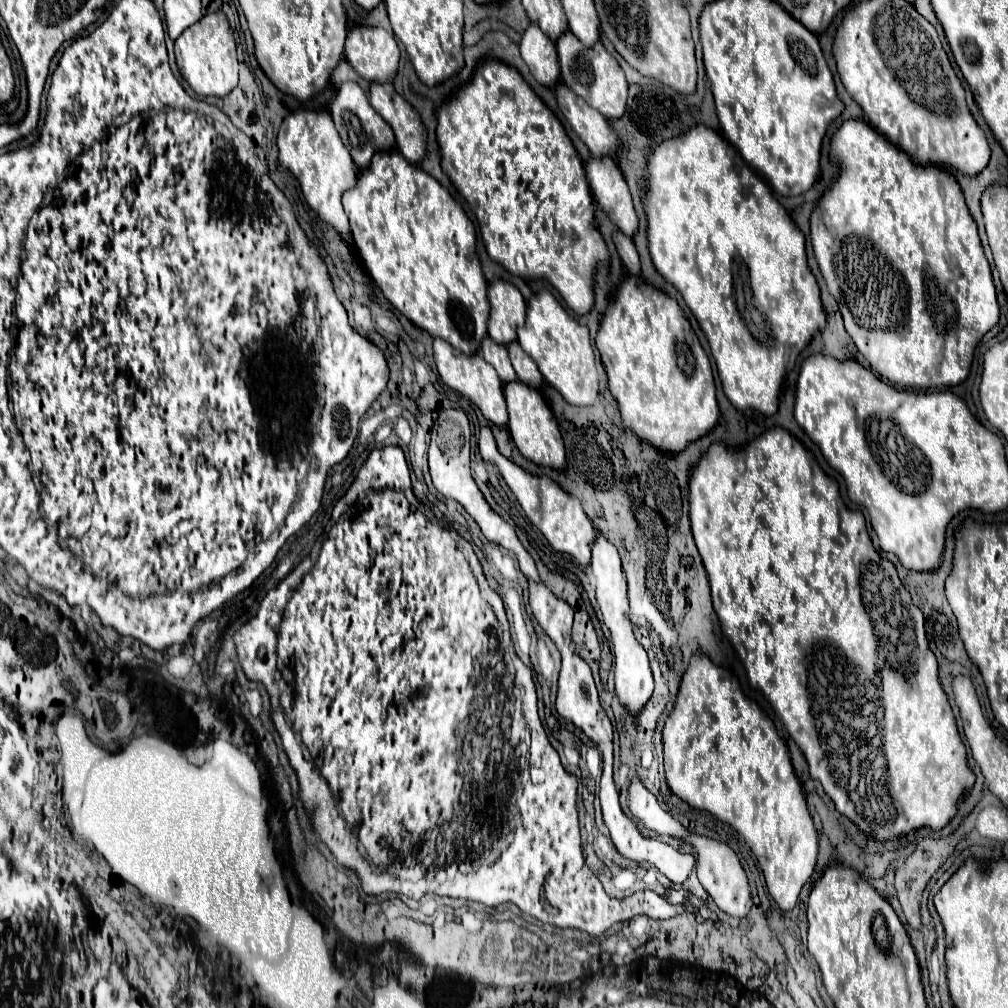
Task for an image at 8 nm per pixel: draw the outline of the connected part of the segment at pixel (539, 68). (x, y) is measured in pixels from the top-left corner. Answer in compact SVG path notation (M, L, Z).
M531 22L531 24L525 28L519 46L521 46L521 58L523 58L525 64L529 66L531 74L535 76L535 80L537 80L539 84L543 84L543 86L553 86L553 84L559 80L559 62L557 62L557 52L555 52L553 40L551 40L547 34L541 34L541 28L539 28L535 22Z

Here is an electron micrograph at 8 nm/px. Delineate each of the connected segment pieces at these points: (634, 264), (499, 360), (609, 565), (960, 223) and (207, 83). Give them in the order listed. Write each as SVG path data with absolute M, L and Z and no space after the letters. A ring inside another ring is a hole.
M619 230L613 232L613 242L615 242L615 248L623 260L623 264L627 266L627 270L635 276L641 276L641 266L639 266L639 256L637 256L637 250L635 250L635 244L633 240L627 236L627 234L621 234Z
M489 336L483 338L483 344L481 344L481 354L483 358L497 370L499 378L507 384L507 382L513 382L517 380L517 374L513 374L513 366L509 362L509 354L507 354L507 348L493 342Z
M597 532L591 552L593 552L591 570L595 576L597 602L603 612L603 620L611 632L611 644L613 644L611 652L615 656L615 692L617 692L617 698L627 706L627 710L637 714L653 694L653 674L651 674L647 652L637 642L637 638L633 634L633 624L629 620L629 596L627 596L627 580L625 580L625 572L623 572L621 554L603 536L603 532Z
M845 120L841 124L841 128L835 132L831 140L831 160L837 166L837 174L835 174L835 182L821 196L817 208L811 214L811 242L813 242L819 270L827 282L831 296L839 304L849 336L853 338L853 342L857 344L865 360L871 364L871 368L903 390L925 392L939 386L961 384L969 374L977 342L999 320L999 304L997 304L997 292L993 286L989 262L983 254L983 246L979 240L977 224L969 214L969 208L965 204L965 196L957 178L941 166L915 166L915 162L905 152L901 152L899 146L893 146L885 136L881 136L865 120Z
M223 12L207 14L201 18L201 22L187 28L175 40L175 58L177 58L177 66L179 66L181 76L189 82L189 86L199 96L225 98L237 86L239 68L237 68L235 40L233 40L233 30L231 30Z

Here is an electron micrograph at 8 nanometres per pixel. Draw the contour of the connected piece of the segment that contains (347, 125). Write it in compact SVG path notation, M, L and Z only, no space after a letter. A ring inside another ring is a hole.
M357 82L341 84L341 88L337 90L337 96L331 102L331 116L333 116L333 122L337 126L337 132L339 132L341 140L349 148L349 152L353 156L353 162L359 168L367 168L369 162L371 162L371 156L375 152L395 148L395 136L393 136L391 126L373 110L373 106L369 104L367 94L361 90L361 86Z

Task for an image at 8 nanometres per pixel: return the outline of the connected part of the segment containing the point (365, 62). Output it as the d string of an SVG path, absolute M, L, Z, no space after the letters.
M353 26L345 40L345 60L361 78L389 82L399 66L399 46L385 28Z

